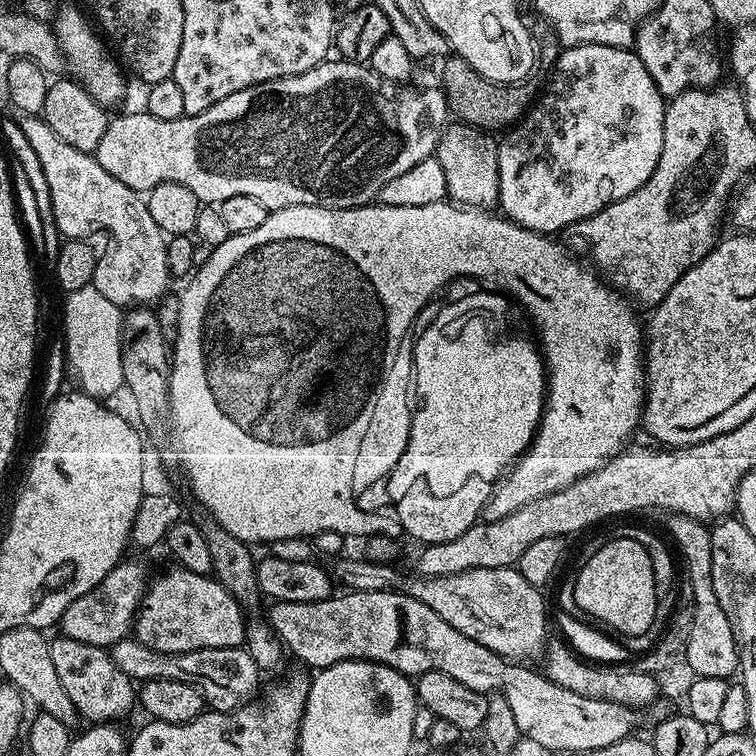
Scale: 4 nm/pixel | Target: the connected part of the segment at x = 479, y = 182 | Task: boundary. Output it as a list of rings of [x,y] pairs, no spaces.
[[[452,122],[440,133],[434,153],[446,173],[447,199],[466,208],[492,210],[499,205],[498,144],[487,131],[463,122]]]

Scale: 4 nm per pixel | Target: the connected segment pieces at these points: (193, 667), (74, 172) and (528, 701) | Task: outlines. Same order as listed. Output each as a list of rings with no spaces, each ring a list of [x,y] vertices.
[[[135,638],[119,640],[110,649],[112,661],[134,682],[165,680],[186,682],[202,694],[205,705],[213,712],[235,712],[257,695],[262,673],[250,658],[247,648],[203,648],[189,652],[159,652]]]
[[[21,115],[18,123],[30,150],[38,154],[42,174],[46,174],[46,186],[50,186],[50,202],[54,206],[55,231],[61,232],[61,237],[85,240],[97,248],[91,287],[96,288],[98,294],[110,298],[110,302],[121,306],[152,306],[164,300],[170,281],[166,262],[167,239],[151,217],[145,197],[103,170],[93,153],[74,150],[70,142],[58,138],[58,134],[54,134],[40,116]]]
[[[402,591],[398,592],[354,592],[343,593],[345,596],[333,594],[326,600],[318,602],[286,602],[273,603],[270,623],[289,653],[292,652],[304,665],[312,670],[329,668],[338,662],[347,660],[373,660],[375,664],[385,664],[394,670],[403,672],[409,678],[421,676],[423,672],[441,672],[450,674],[450,678],[462,682],[462,686],[470,686],[470,690],[485,694],[500,693],[505,696],[514,713],[519,735],[525,740],[533,740],[540,748],[549,748],[552,752],[572,752],[578,754],[582,750],[598,750],[602,746],[610,746],[619,740],[627,740],[633,735],[632,727],[636,724],[637,713],[633,709],[622,706],[618,702],[602,702],[598,698],[582,698],[582,694],[574,694],[574,690],[566,690],[566,686],[558,686],[549,680],[543,671],[536,672],[524,662],[509,662],[505,657],[494,654],[482,642],[474,642],[474,638],[466,638],[462,630],[454,630],[450,622],[438,618],[426,602],[418,602],[418,598],[410,598]]]

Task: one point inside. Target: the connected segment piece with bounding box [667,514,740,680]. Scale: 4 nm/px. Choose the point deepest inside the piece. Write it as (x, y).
(711, 651)

